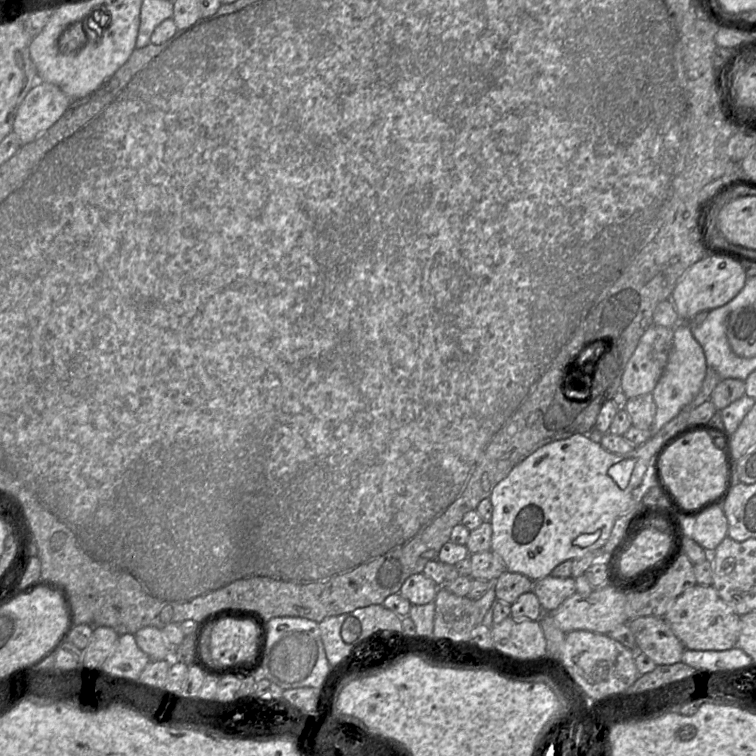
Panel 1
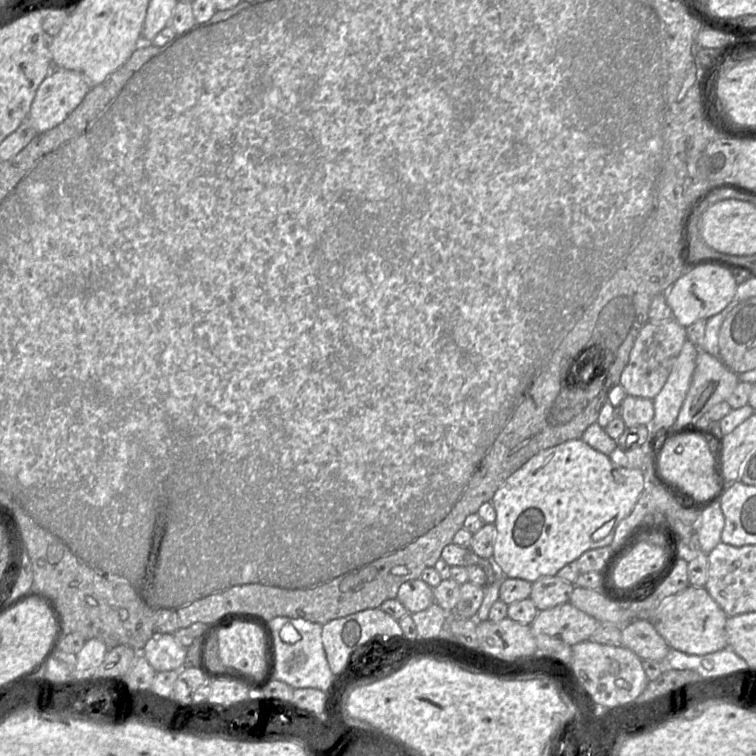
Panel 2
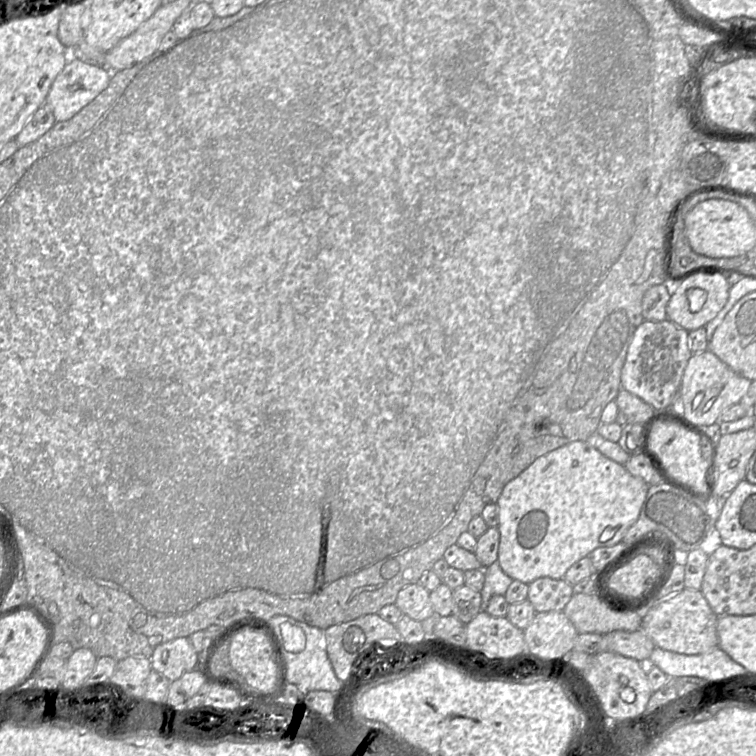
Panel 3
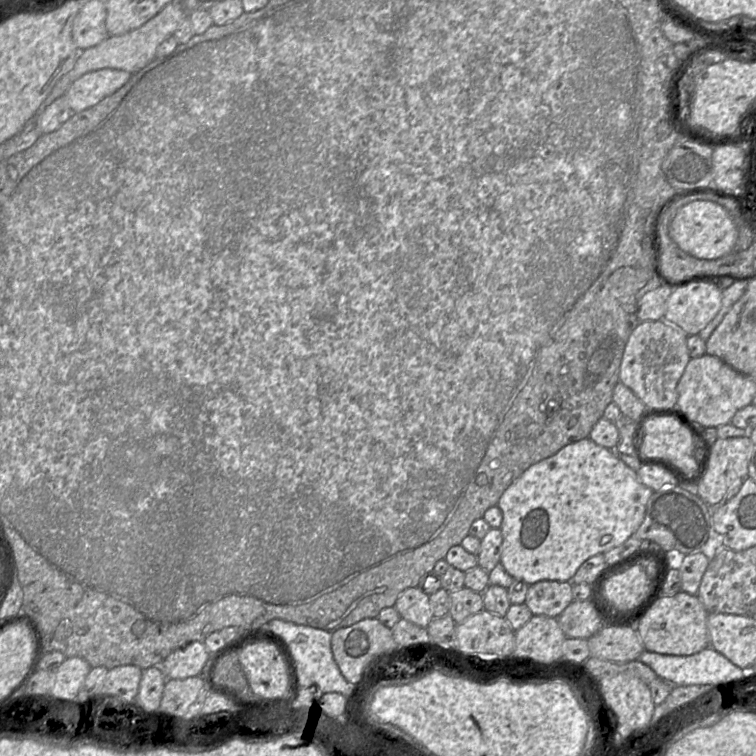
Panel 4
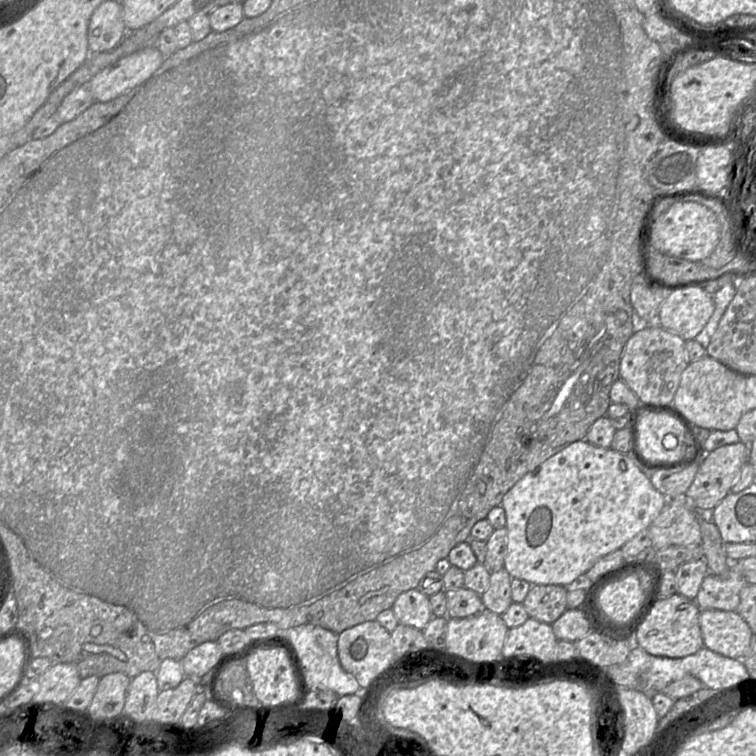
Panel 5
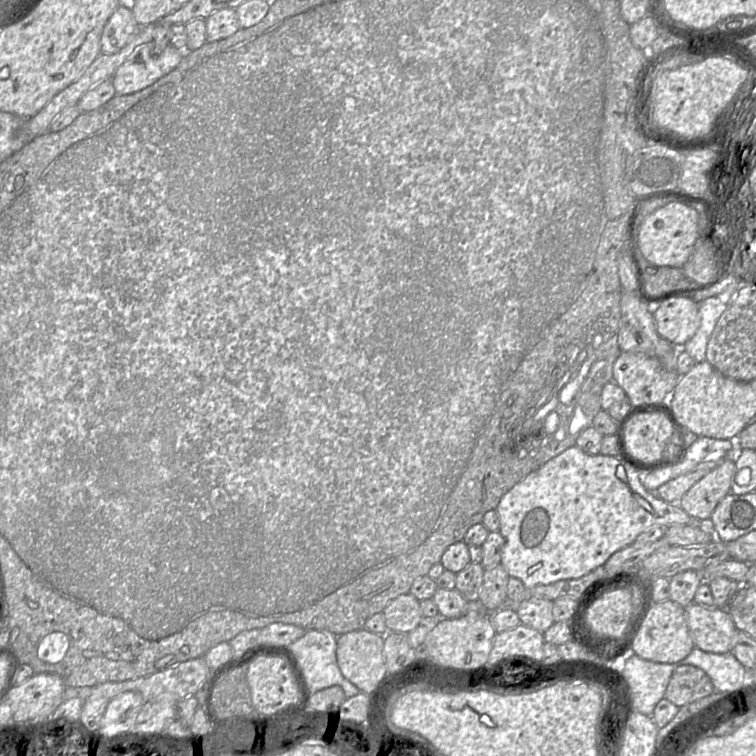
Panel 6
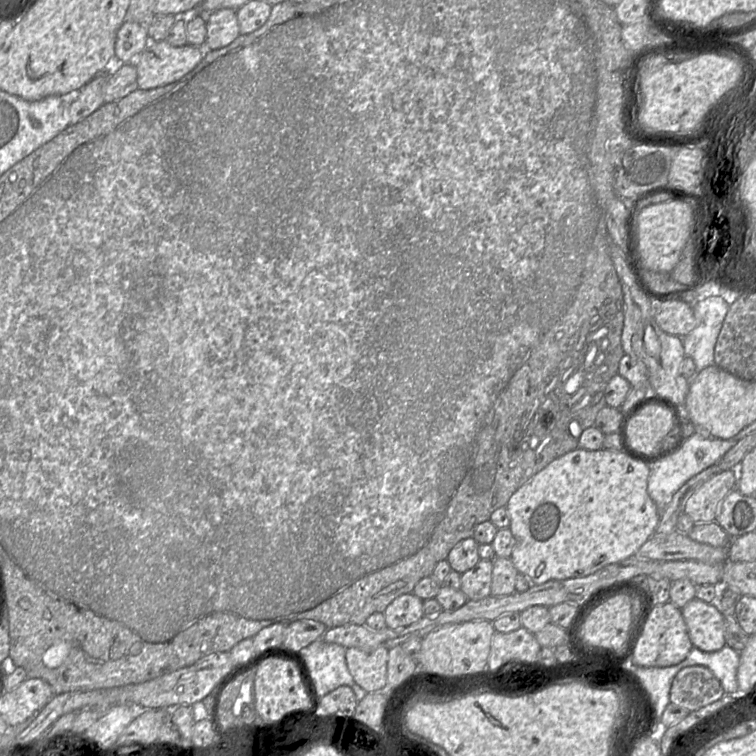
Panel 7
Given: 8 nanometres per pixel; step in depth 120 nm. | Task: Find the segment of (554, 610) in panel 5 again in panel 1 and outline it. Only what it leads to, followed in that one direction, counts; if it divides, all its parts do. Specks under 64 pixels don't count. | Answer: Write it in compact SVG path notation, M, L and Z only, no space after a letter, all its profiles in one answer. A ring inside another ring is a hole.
M551 575L534 581L533 592L539 599L544 613L552 613L566 599L576 593L576 578L556 578Z

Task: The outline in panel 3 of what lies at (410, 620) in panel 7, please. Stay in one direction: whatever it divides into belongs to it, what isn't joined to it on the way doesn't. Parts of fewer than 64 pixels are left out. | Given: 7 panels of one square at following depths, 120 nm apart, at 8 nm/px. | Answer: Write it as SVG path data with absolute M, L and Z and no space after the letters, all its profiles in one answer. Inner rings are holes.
M420 583L410 584L400 590L395 605L404 615L422 622L435 613L430 592Z

